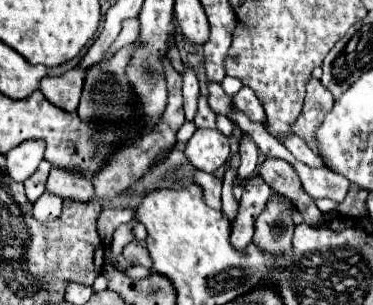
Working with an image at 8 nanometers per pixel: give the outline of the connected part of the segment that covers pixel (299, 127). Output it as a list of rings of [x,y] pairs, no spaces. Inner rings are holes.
[[[310,78],[306,86],[305,106],[299,118],[291,124],[291,132],[307,142],[309,148],[317,148],[315,144],[315,128],[323,122],[325,114],[333,106],[333,94],[315,78]]]

